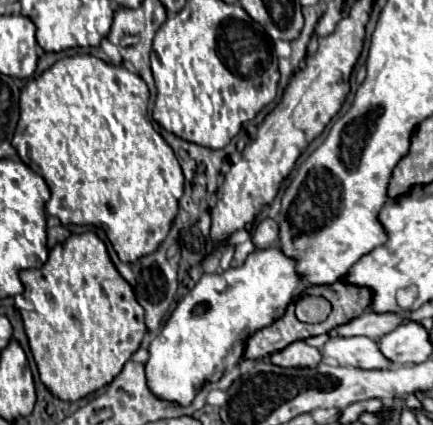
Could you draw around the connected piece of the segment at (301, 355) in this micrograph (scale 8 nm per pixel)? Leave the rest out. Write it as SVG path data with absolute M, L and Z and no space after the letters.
M294 341L286 349L270 355L270 363L278 367L316 367L322 361L322 353L304 341Z

